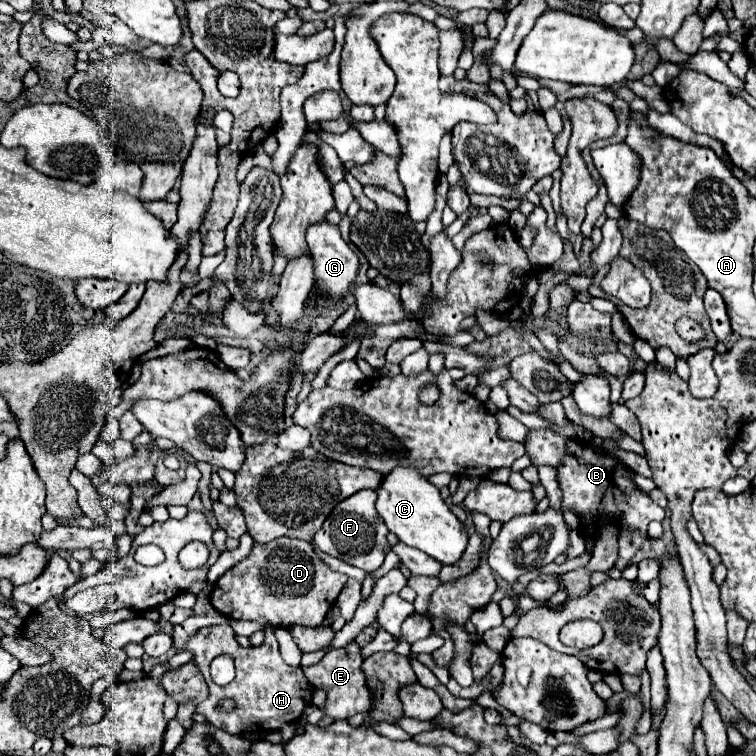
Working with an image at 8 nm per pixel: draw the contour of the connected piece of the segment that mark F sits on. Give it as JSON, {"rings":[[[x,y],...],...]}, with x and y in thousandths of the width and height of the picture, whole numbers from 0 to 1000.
{"rings":[[[476,648],[471,653],[466,653],[463,659],[452,661],[439,680],[431,685],[431,690],[426,693],[426,698],[415,706],[413,720],[421,722],[426,730],[444,735],[471,751],[479,751],[481,757],[495,757],[505,749],[511,730],[516,728],[513,720],[513,698],[508,696],[508,690],[503,688],[497,672],[497,651],[495,648]]]}

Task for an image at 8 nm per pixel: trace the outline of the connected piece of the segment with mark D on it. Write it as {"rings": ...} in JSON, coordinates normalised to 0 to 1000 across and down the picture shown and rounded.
{"rings":[[[368,712],[354,720],[336,720],[331,735],[320,743],[315,743],[310,751],[304,751],[296,762],[288,765],[283,772],[283,780],[278,786],[280,802],[307,817],[307,820],[336,820],[341,825],[357,825],[357,828],[373,828],[381,831],[386,825],[399,828],[423,828],[434,812],[434,807],[442,802],[450,780],[455,778],[460,762],[437,754],[418,733],[410,717],[392,714],[392,712]]]}

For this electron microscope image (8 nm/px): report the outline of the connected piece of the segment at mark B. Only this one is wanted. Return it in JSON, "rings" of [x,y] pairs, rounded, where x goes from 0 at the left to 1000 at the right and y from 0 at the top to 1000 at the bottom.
{"rings":[[[728,566],[701,569],[693,582],[696,601],[701,603],[706,616],[730,616],[738,624],[738,643],[743,648],[743,672],[754,675],[767,688],[767,704],[775,714],[788,714],[794,704],[804,693],[817,696],[817,741],[812,746],[815,754],[828,754],[839,733],[854,717],[854,698],[862,688],[878,688],[878,675],[857,656],[857,651],[847,648],[833,622],[807,603],[799,595],[786,595],[780,587],[765,579],[743,577]]]}

